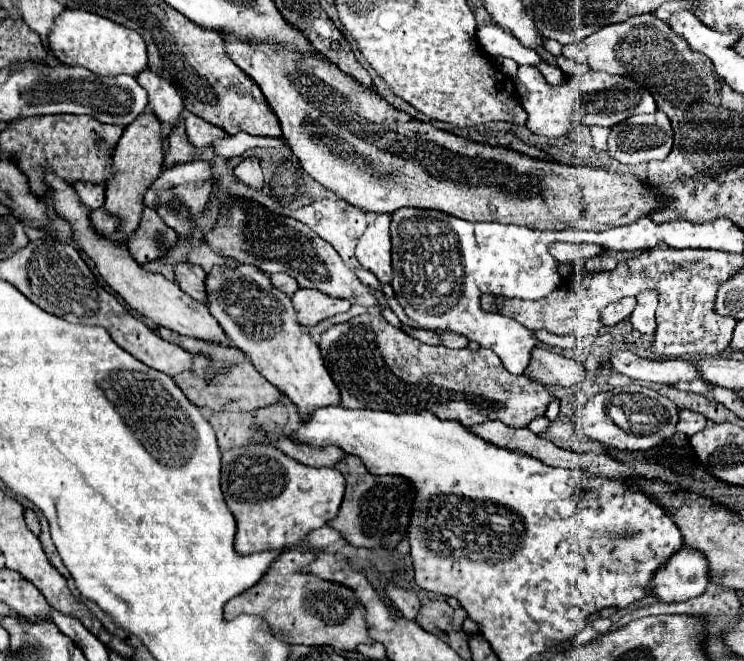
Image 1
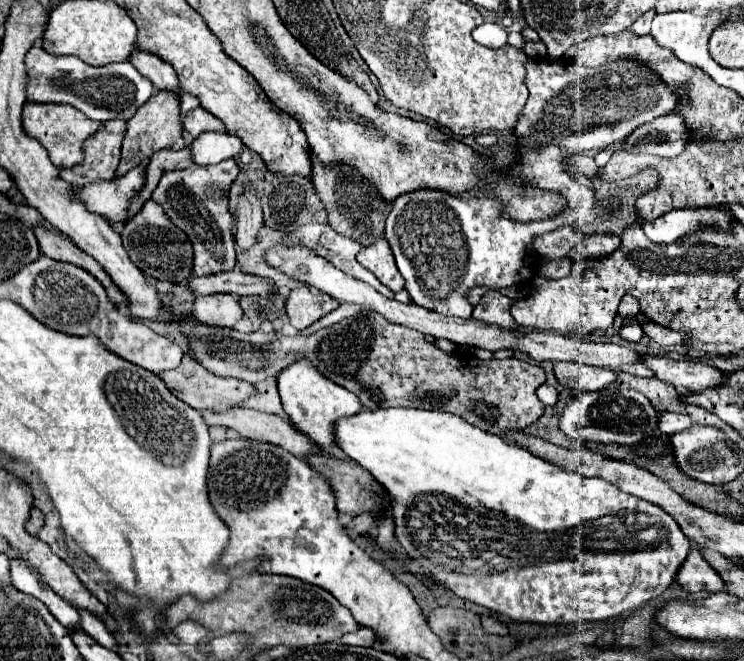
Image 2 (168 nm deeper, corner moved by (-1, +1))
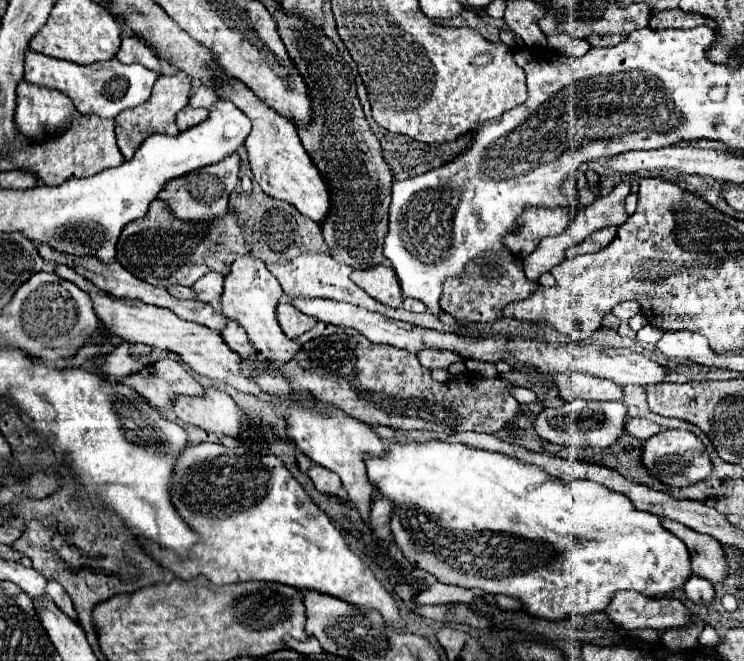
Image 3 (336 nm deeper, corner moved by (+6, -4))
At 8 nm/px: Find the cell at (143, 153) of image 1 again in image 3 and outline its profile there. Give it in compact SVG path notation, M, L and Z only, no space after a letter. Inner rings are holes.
M175 73L175 75L159 75L153 95L147 99L145 105L137 105L131 109L125 109L117 115L115 119L115 135L117 135L117 145L123 153L125 159L131 159L137 147L147 139L147 135L153 133L165 133L165 135L177 135L179 129L175 125L175 115L189 103L191 97L191 79L185 73Z

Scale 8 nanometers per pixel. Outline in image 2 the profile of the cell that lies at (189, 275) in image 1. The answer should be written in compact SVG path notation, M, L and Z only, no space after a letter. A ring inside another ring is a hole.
M208 294L196 296L192 306L194 320L210 326L228 326L232 328L242 318L240 304L230 294Z

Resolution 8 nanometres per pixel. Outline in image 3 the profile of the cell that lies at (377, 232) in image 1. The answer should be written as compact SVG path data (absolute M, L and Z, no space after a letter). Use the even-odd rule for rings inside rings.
M383 263L365 271L353 271L351 281L379 303L389 307L403 307L401 287L397 283L395 271L389 265Z

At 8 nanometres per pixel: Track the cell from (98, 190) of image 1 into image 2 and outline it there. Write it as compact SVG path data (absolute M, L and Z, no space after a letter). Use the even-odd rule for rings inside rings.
M110 120L96 134L86 138L84 142L84 162L80 166L60 170L60 176L78 186L86 186L90 182L112 180L114 170L120 162L120 146L126 132L126 122Z

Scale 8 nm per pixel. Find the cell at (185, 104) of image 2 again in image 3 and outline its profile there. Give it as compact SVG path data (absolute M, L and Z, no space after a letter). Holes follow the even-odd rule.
M199 85L197 91L189 99L189 105L191 107L205 107L205 109L209 109L217 99L219 99L219 95L213 89L213 85Z

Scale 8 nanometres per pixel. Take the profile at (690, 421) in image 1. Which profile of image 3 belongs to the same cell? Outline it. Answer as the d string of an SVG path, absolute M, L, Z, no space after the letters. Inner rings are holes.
M627 419L625 421L625 431L631 435L631 437L637 437L637 439L649 439L649 435L655 435L661 427L649 419Z

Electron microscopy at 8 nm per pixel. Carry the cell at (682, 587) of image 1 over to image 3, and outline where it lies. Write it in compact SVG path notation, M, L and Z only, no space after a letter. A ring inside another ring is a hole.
M693 575L693 579L689 579L689 583L685 583L683 587L685 595L689 601L693 603L701 603L701 605L709 605L715 599L715 591L713 585L707 579L701 579L697 575Z

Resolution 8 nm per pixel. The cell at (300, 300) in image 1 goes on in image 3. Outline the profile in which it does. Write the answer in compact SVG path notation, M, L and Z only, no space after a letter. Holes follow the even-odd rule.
M281 301L275 313L277 313L277 321L279 321L283 333L285 333L289 339L295 339L295 337L303 335L305 331L309 331L309 329L317 323L317 319L313 319L313 317L309 317L309 315L303 315L301 311L297 311L297 309L295 309L291 303L287 303L287 301Z

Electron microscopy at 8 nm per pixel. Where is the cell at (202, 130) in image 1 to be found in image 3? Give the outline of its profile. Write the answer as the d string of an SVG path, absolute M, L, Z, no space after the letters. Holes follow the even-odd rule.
M185 107L185 109L181 109L181 111L179 111L179 115L177 115L177 127L179 127L179 131L185 131L185 129L195 127L197 123L205 121L205 119L207 119L207 115L209 115L209 111L207 111L207 109L193 109L193 107Z

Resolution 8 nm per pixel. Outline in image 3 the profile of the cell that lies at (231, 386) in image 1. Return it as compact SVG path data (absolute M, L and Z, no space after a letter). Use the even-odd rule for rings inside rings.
M159 359L139 373L123 377L121 383L159 409L171 409L173 395L201 395L203 391L203 387L173 359Z

